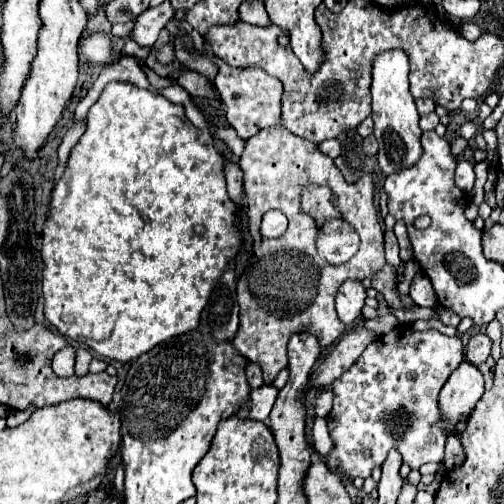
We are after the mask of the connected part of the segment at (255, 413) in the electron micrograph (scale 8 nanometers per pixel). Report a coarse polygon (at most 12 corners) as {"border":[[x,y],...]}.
{"border":[[265,384],[251,390],[249,418],[265,422],[277,388]]}

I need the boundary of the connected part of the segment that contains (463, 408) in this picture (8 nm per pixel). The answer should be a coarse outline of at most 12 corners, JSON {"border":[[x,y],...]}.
{"border":[[459,364],[439,394],[443,426],[457,424],[483,396],[483,374]]}

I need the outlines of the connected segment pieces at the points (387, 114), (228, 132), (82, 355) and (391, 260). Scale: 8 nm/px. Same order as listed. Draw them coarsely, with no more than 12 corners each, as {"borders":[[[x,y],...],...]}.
{"borders":[[[401,48],[373,60],[371,118],[385,176],[421,156]],[[232,127],[218,128],[223,140],[236,156],[241,156],[245,140]],[[83,348],[77,350],[75,376],[85,376],[91,354]],[[385,230],[385,258],[395,268],[401,264],[393,230]]]}

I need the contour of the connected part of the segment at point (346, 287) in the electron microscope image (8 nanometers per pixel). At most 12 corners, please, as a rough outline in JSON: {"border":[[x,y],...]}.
{"border":[[345,280],[335,296],[343,324],[361,318],[365,288],[359,280]]}

